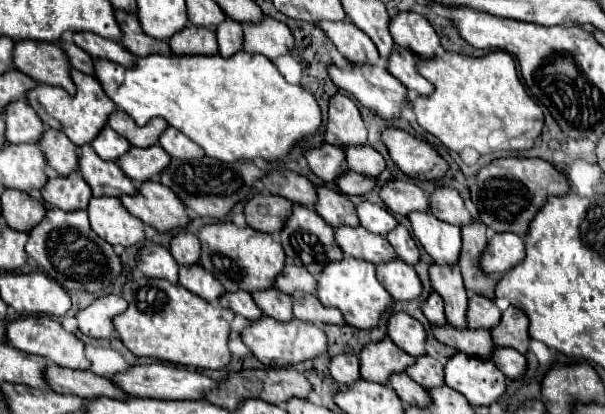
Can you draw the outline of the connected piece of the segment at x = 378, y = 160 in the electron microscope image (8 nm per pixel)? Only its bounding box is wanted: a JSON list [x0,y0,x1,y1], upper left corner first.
[344,145,386,177]

